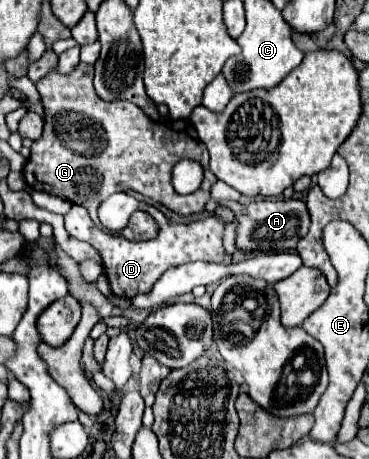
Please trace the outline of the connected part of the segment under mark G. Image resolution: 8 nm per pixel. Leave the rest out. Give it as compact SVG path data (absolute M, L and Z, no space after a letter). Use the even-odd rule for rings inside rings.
M80 62L74 72L70 74L60 74L60 72L50 72L44 76L40 82L36 82L36 88L44 100L44 134L40 140L32 144L32 156L24 168L24 178L32 188L42 188L44 192L50 192L54 196L62 196L66 200L72 200L72 204L80 204L90 212L90 218L94 222L98 220L96 208L98 204L108 198L114 192L120 190L140 190L140 194L150 196L152 200L164 204L170 210L176 210L180 214L192 214L192 212L202 212L204 204L210 198L210 184L214 184L218 178L208 170L208 150L202 144L202 140L196 136L196 128L192 126L190 120L174 120L168 124L160 124L150 120L136 104L132 102L106 102L102 100L92 84L94 76L94 66ZM190 158L196 160L204 166L206 176L202 186L190 194L190 196L180 196L174 192L170 184L170 172L172 166L182 160Z

